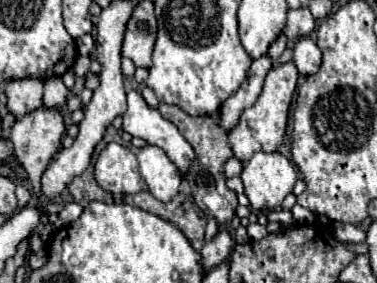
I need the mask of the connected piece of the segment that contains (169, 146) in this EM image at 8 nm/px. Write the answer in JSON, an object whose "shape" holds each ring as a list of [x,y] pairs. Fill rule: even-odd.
{"shape":[[[136,90],[128,92],[128,108],[124,112],[124,132],[142,138],[148,144],[160,146],[182,174],[188,172],[194,160],[192,146],[178,132],[178,128],[172,122],[164,120],[158,110],[152,110]]]}

